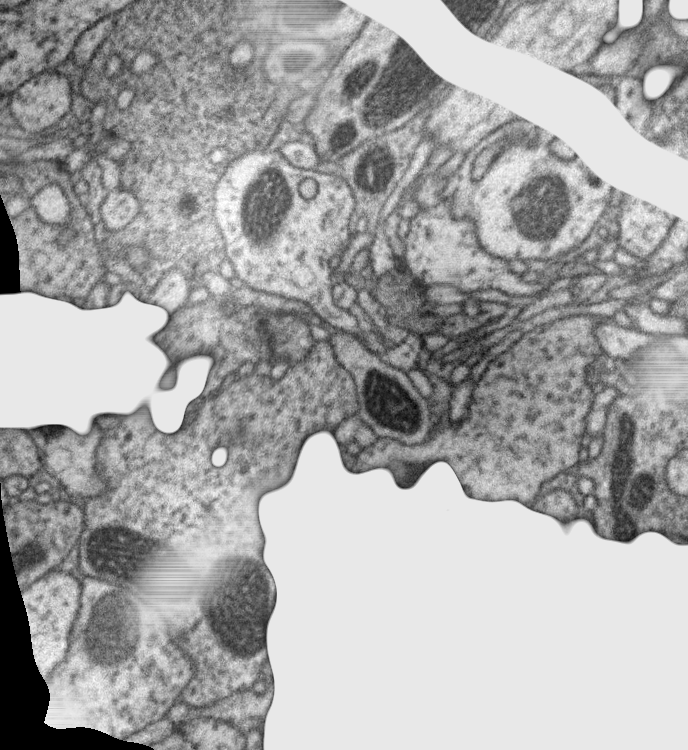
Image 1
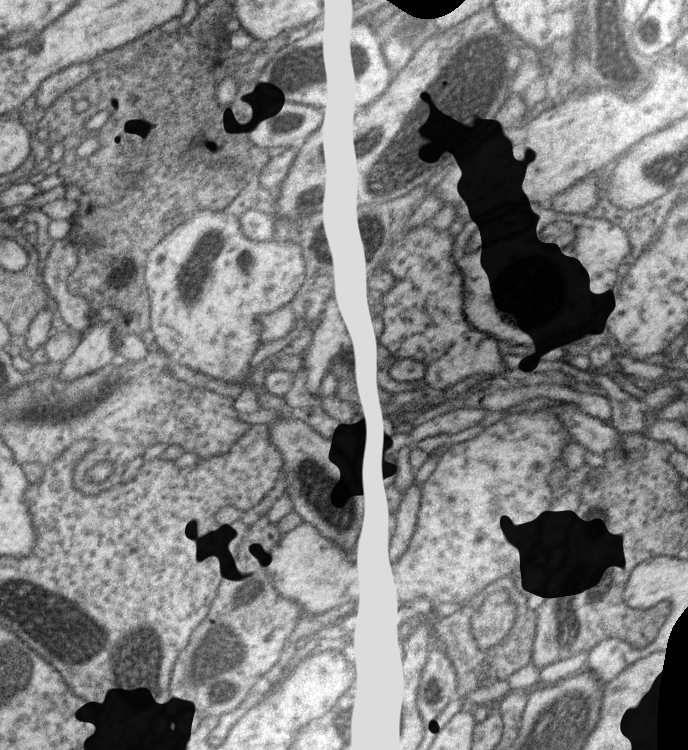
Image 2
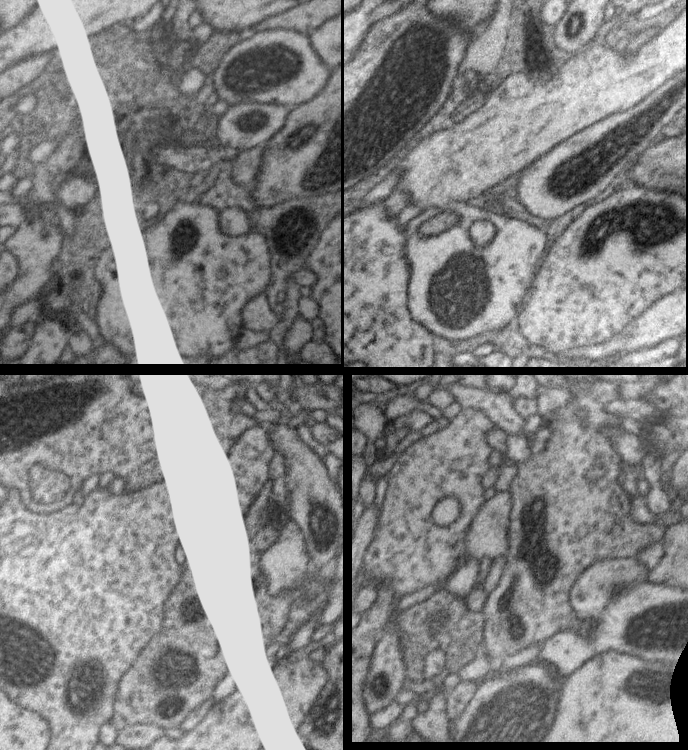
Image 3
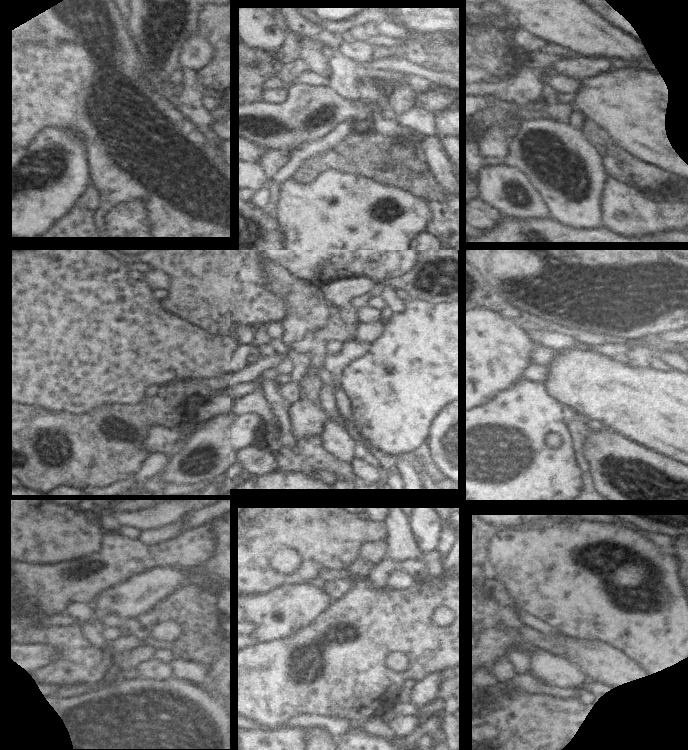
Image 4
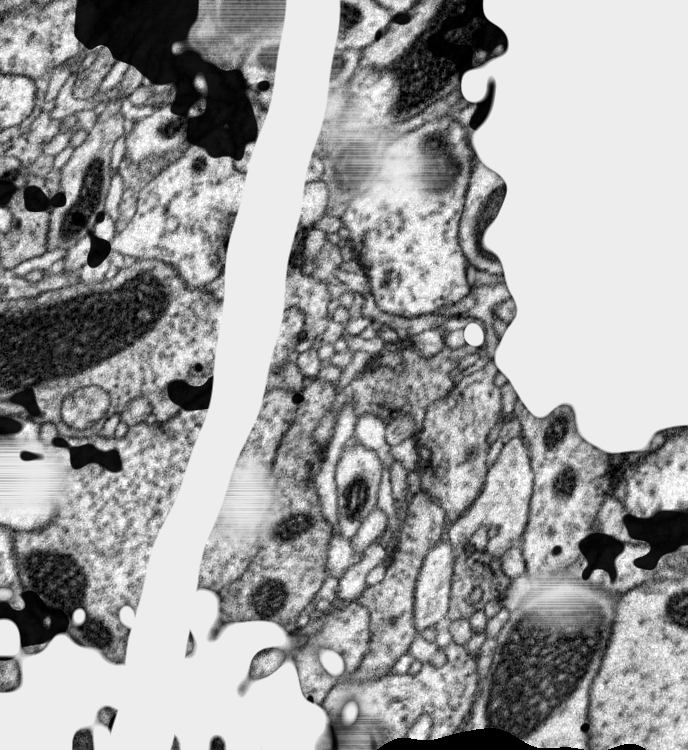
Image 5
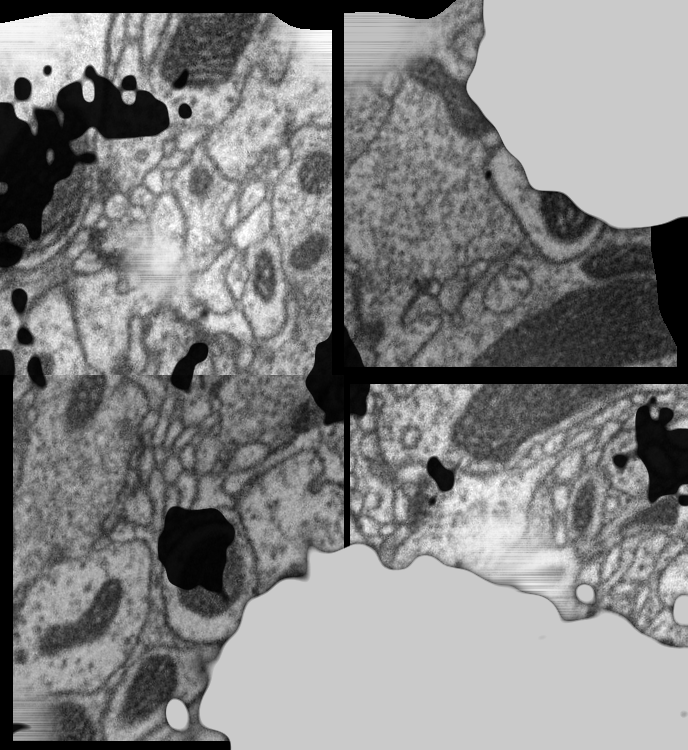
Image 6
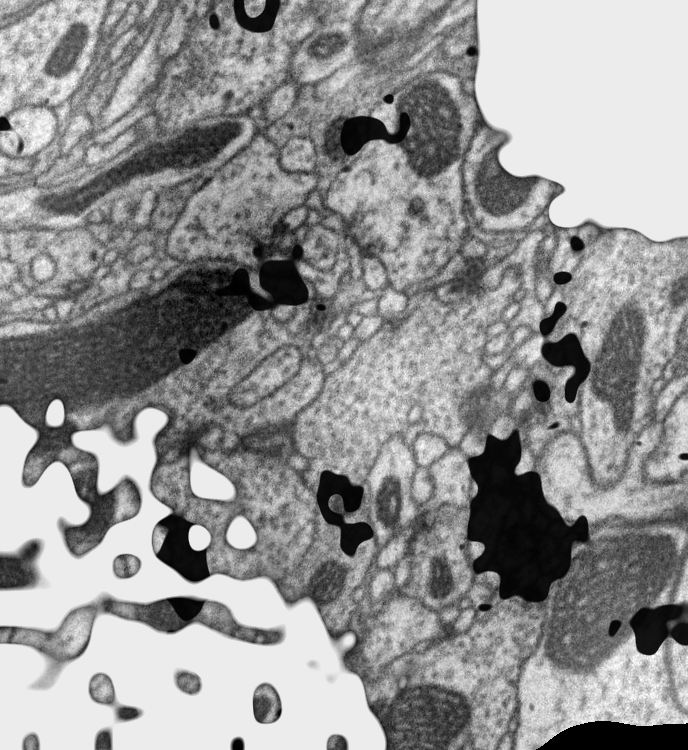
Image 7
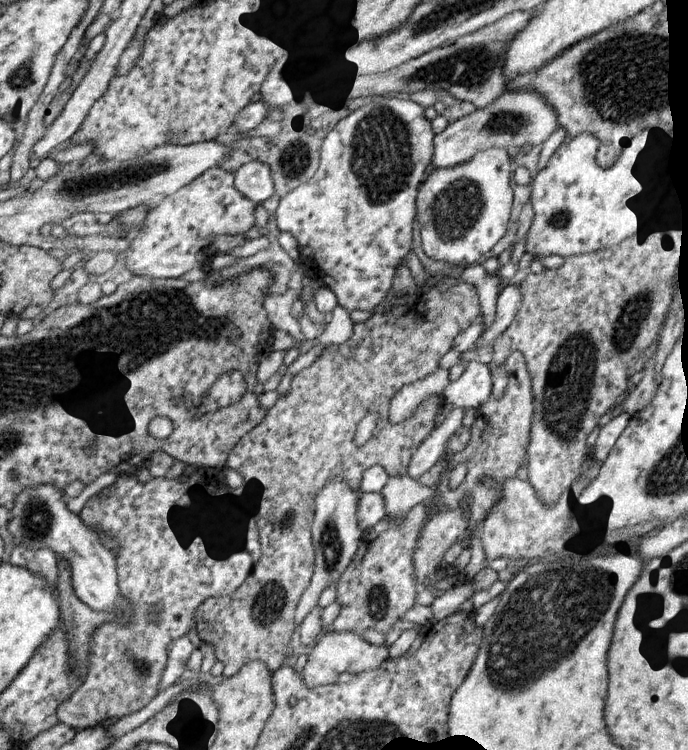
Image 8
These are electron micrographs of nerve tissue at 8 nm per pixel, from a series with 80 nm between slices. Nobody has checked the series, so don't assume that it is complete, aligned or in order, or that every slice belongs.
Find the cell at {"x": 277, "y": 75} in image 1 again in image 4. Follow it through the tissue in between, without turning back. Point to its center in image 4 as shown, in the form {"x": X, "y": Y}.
{"x": 511, "y": 194}

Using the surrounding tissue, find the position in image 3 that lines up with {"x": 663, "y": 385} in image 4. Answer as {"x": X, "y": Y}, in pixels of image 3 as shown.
{"x": 504, "y": 106}

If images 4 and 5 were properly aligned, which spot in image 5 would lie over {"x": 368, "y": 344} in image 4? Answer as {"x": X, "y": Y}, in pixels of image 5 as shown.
{"x": 366, "y": 268}

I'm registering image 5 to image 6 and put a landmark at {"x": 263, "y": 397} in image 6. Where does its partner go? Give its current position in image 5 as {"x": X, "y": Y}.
{"x": 414, "y": 380}

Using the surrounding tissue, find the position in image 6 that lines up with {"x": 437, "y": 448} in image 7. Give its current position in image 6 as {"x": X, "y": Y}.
{"x": 220, "y": 322}

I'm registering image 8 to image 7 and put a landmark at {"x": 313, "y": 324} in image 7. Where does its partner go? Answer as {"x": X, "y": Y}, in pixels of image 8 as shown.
{"x": 259, "y": 347}

